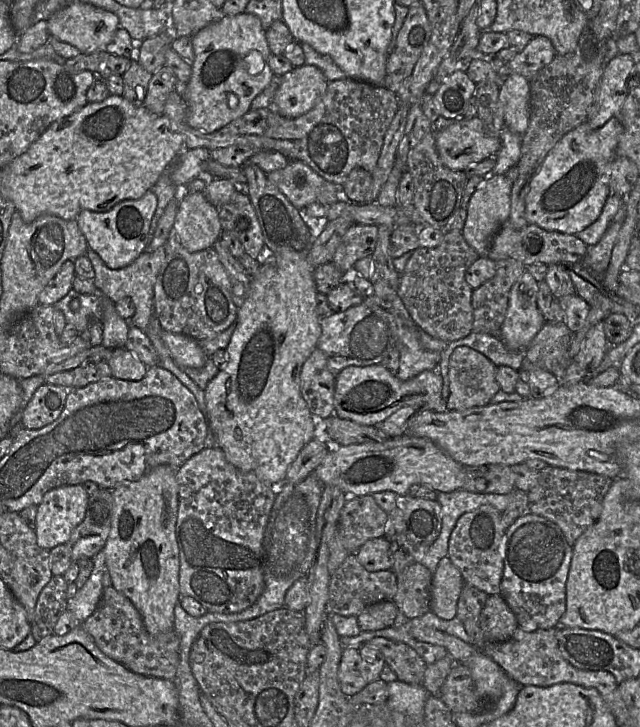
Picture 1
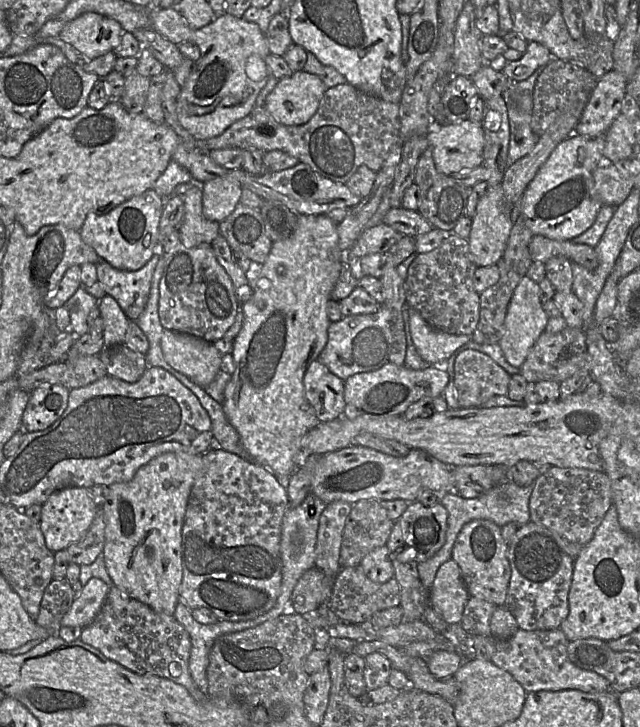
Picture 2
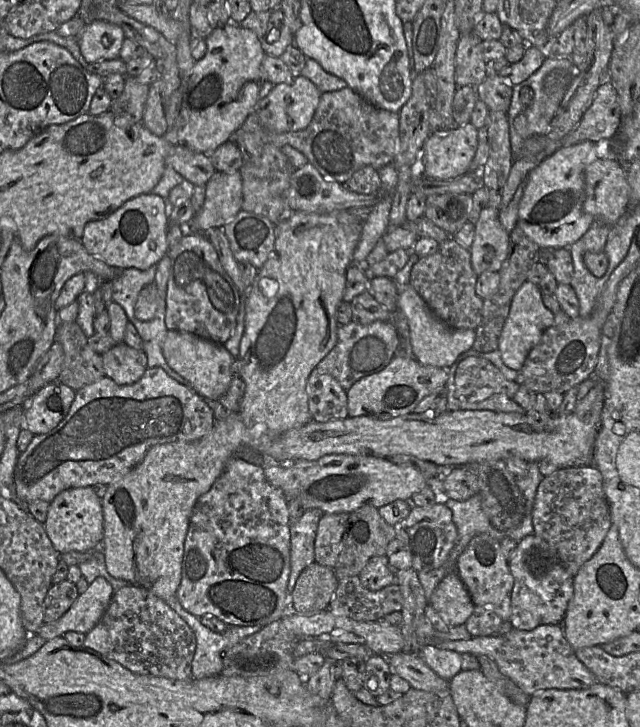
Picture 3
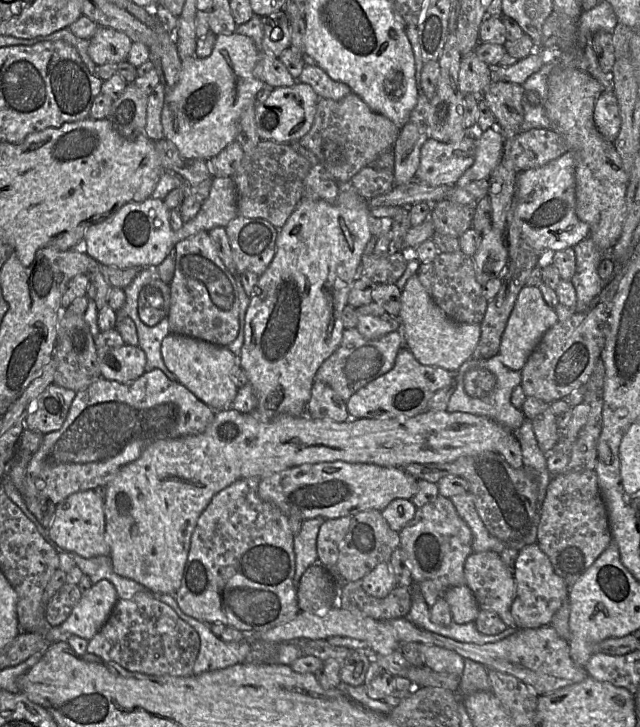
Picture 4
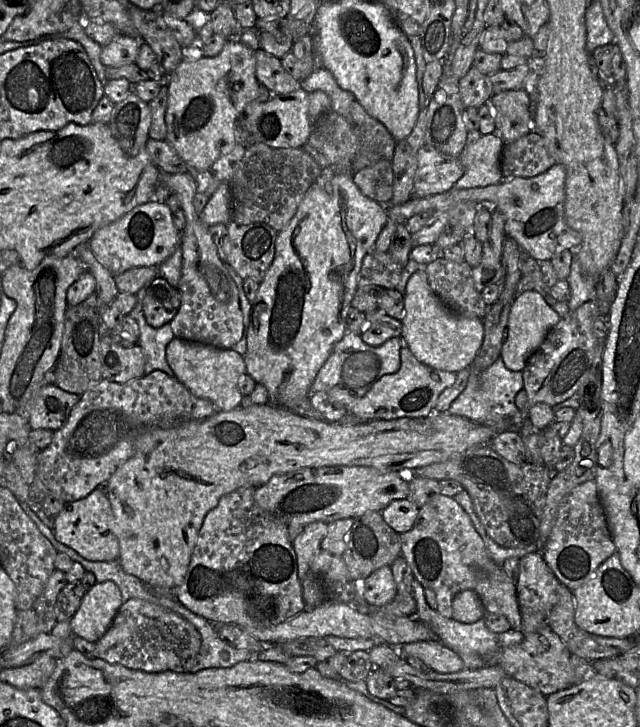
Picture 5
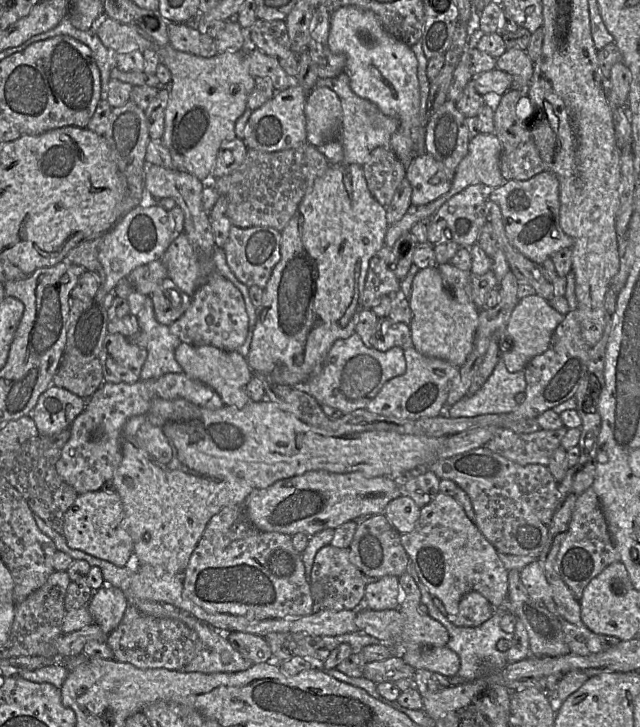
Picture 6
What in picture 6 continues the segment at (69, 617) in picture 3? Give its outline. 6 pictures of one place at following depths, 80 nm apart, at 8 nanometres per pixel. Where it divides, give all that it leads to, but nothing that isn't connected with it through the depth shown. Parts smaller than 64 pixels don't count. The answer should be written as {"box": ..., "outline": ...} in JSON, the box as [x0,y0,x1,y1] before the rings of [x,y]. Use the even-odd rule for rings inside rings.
{"box":[87,585,128,634],"outline":[[[110,585],[94,591],[87,604],[93,623],[105,634],[111,633],[118,626],[128,605],[122,590]]]}

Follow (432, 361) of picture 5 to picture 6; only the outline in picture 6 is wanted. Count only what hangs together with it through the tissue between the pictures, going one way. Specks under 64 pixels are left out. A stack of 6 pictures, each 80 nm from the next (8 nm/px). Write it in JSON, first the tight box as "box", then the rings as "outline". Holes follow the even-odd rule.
{"box":[408,266,480,367],"outline":[[[437,266],[418,271],[413,279],[412,292],[408,300],[413,314],[409,324],[413,347],[423,355],[462,367],[473,349],[480,309],[473,302],[458,302],[444,287]]]}

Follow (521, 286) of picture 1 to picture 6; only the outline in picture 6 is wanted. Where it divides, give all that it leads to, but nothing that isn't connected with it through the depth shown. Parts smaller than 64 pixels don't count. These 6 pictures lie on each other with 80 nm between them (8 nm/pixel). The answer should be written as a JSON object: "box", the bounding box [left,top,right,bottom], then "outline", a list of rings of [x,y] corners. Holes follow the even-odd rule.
{"box":[502,294,565,373],"outline":[[[537,294],[520,299],[515,306],[506,326],[506,334],[511,349],[502,354],[502,359],[510,373],[524,371],[529,361],[544,353],[550,344],[556,327],[563,321],[565,315],[553,309],[549,302]]]}

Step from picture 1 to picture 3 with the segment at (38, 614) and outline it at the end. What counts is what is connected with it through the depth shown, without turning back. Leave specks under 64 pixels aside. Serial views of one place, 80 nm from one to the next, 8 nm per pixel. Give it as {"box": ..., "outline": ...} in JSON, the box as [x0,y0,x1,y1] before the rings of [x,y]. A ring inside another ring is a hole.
{"box":[43,579,78,623],"outline":[[[66,579],[52,584],[44,598],[43,623],[57,621],[72,606],[78,595],[76,585]]]}

